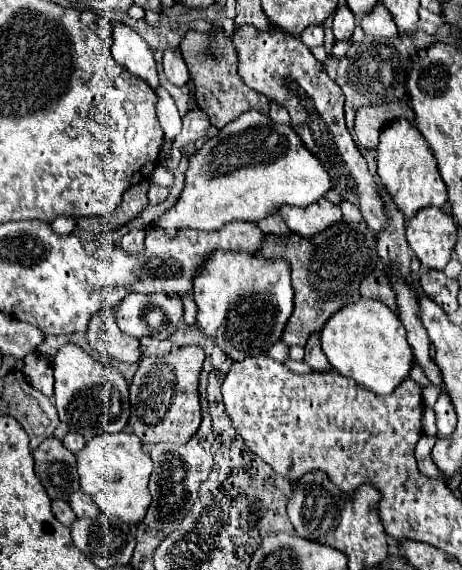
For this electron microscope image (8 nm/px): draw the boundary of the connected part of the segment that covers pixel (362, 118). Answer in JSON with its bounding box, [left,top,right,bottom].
[354,101,416,151]

